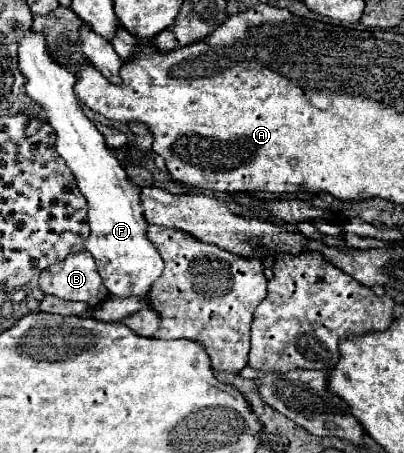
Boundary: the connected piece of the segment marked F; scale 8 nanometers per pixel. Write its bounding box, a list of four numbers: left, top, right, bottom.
[18,31,164,297]

